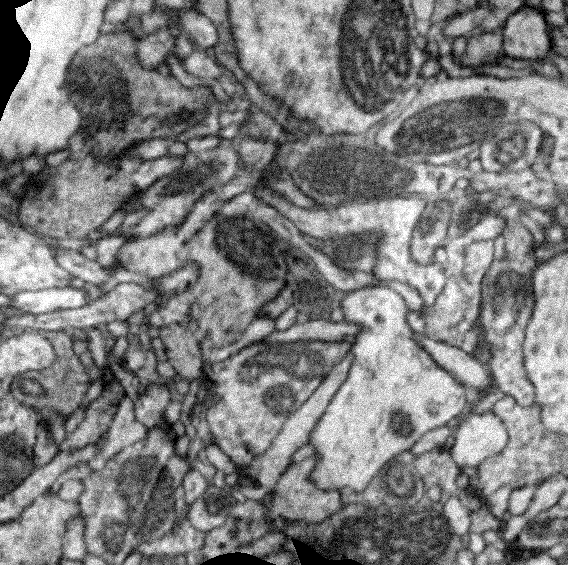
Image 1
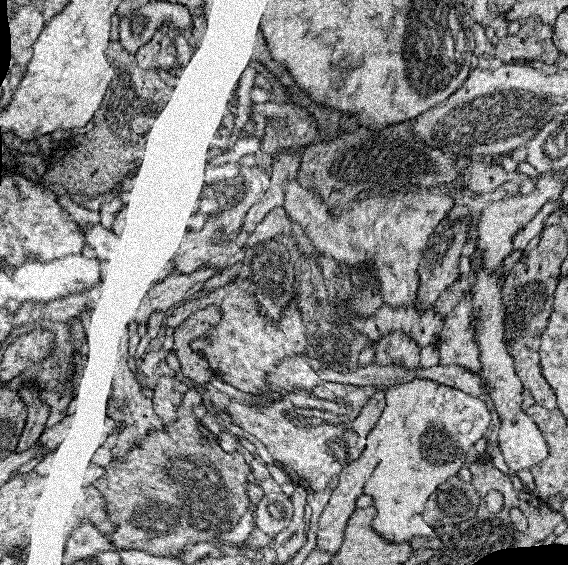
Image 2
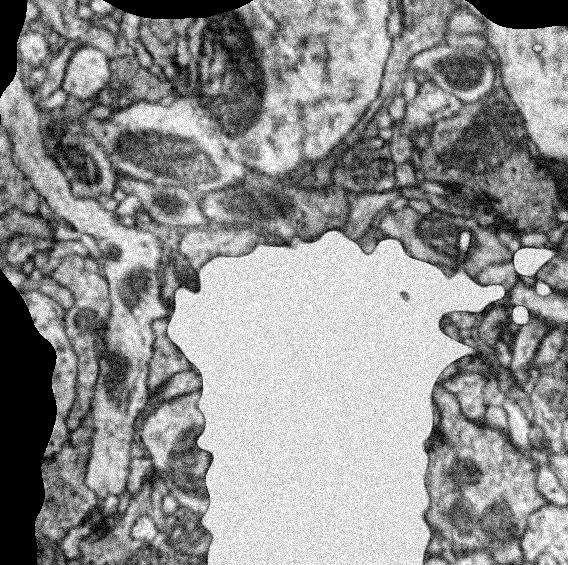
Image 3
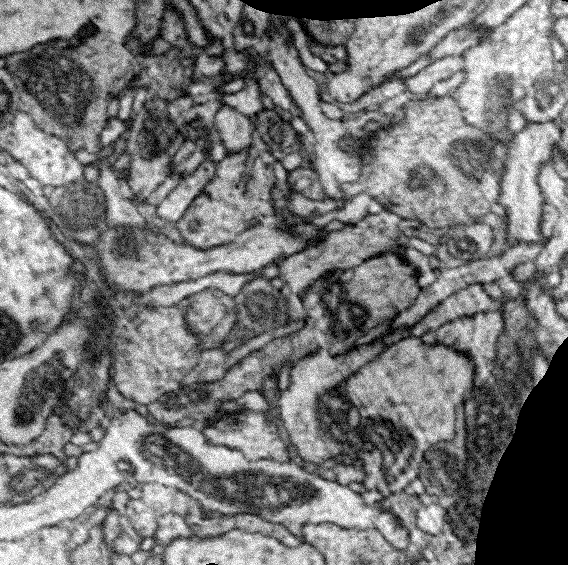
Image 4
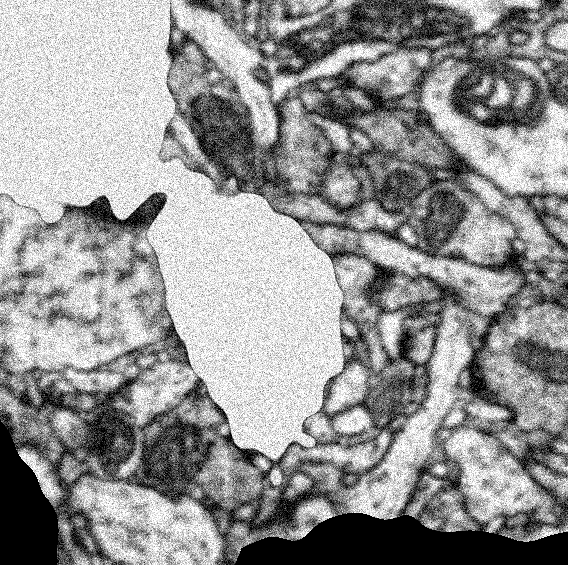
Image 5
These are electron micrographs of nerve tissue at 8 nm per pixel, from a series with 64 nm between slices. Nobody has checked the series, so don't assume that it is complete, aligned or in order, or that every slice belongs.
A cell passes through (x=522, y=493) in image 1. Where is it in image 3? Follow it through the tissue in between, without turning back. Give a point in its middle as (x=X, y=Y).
(x=130, y=257)

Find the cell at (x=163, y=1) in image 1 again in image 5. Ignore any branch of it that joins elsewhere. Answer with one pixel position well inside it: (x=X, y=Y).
(x=70, y=467)

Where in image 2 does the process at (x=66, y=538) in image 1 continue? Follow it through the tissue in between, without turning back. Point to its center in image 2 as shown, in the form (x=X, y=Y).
(x=89, y=541)

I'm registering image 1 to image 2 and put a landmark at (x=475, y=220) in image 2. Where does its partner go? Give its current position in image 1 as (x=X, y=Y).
(x=444, y=217)

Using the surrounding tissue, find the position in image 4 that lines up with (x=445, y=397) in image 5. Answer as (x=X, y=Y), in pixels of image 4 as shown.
(x=329, y=133)

